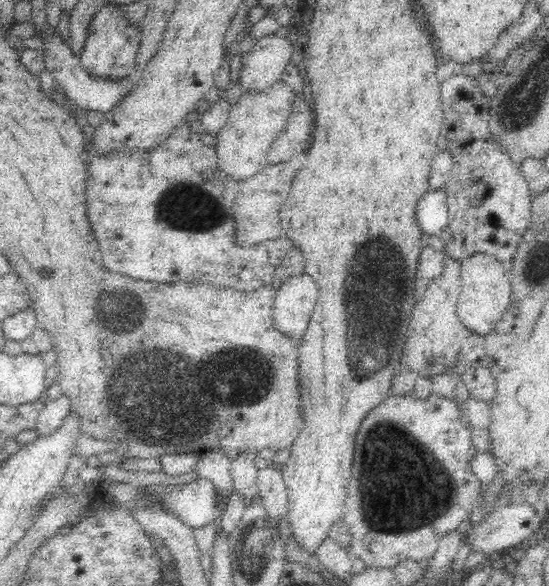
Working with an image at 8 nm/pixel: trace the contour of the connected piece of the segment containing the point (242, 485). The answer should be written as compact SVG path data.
M242 451L231 462L231 477L233 490L245 498L245 508L258 495L257 474L258 469L254 462L255 455L250 451Z

